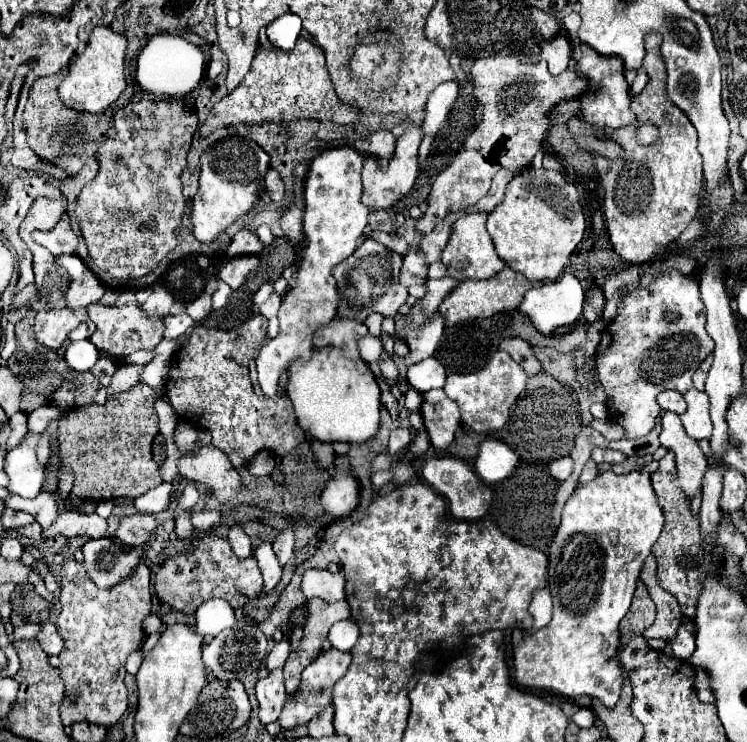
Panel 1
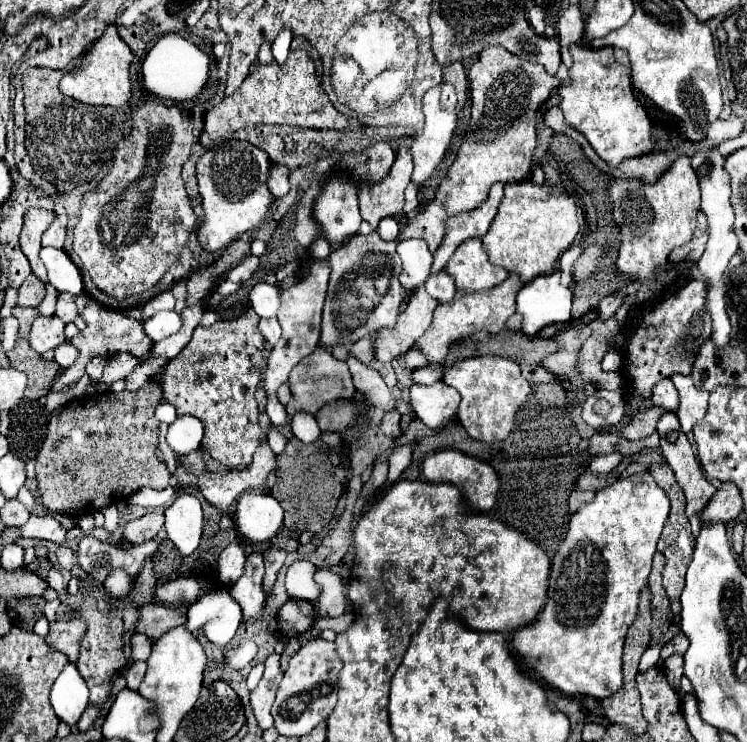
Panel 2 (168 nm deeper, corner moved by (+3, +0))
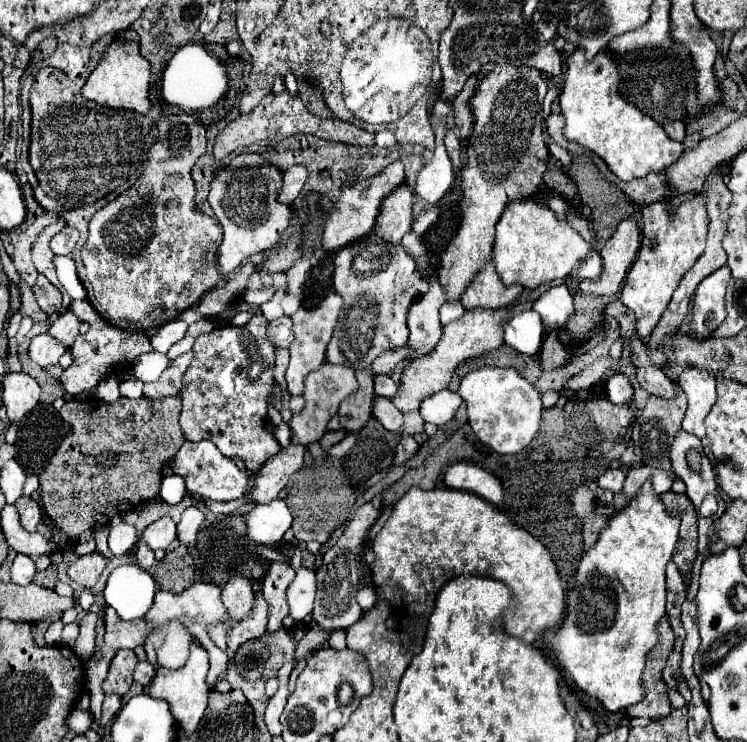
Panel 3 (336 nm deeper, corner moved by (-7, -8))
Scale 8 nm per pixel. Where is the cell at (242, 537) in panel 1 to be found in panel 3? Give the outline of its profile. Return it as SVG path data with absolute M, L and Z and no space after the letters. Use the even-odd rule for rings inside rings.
M243 573L233 575L221 593L223 605L235 617L247 617L253 603L253 585Z

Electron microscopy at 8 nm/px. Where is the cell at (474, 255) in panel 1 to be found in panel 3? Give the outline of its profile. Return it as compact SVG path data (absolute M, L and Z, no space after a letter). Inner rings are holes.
M485 261L479 269L479 273L473 277L469 287L461 295L461 303L465 309L473 307L485 307L485 309L499 309L517 299L517 295L523 291L521 285L503 285L499 279L493 261Z

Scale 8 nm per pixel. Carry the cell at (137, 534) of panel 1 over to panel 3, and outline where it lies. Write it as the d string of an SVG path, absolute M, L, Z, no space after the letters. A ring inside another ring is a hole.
M161 517L155 523L151 523L141 539L147 543L149 549L167 549L175 541L175 521L171 517Z

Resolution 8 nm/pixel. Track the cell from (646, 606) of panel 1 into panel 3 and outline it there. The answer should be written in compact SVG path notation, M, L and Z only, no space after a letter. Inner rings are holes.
M663 615L663 619L657 625L657 633L659 633L659 641L655 645L655 649L651 649L651 653L645 659L645 671L643 671L643 699L631 707L627 707L627 715L629 717L647 717L651 721L661 721L667 717L667 713L671 711L671 703L667 699L667 687L661 679L661 671L665 667L665 659L673 649L673 629L669 625L669 617Z

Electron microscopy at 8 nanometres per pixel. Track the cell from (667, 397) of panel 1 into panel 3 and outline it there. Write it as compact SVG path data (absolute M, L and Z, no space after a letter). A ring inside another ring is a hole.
M633 341L631 351L639 361L639 365L637 365L637 381L639 381L639 385L649 395L655 395L655 397L661 397L661 399L675 399L679 387L675 385L675 381L667 379L661 369L647 367L647 355L643 353L643 349L645 349L645 345L641 341Z

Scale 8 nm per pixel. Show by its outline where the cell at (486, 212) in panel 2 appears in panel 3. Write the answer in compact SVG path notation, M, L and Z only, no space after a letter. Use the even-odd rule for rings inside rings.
M439 281L431 283L431 289L411 305L407 315L409 345L415 351L415 357L429 353L441 339L439 307L447 299L447 293Z

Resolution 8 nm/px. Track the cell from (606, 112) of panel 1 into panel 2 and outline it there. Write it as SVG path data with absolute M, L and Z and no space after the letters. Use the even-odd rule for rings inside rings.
M575 43L569 47L569 53L573 57L573 67L569 69L571 85L557 89L561 97L559 109L563 111L567 125L573 125L573 129L583 133L607 165L619 165L623 159L653 151L655 139L651 133L651 119L635 99L629 71L617 63L613 49L593 49Z

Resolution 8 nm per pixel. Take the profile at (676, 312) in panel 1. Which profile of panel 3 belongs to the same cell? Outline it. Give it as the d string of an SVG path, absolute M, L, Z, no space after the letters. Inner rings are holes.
M727 265L717 269L713 275L709 275L705 281L699 283L697 293L693 297L693 313L691 313L691 323L689 331L699 339L709 339L713 331L725 321L725 287L731 279L731 271Z

